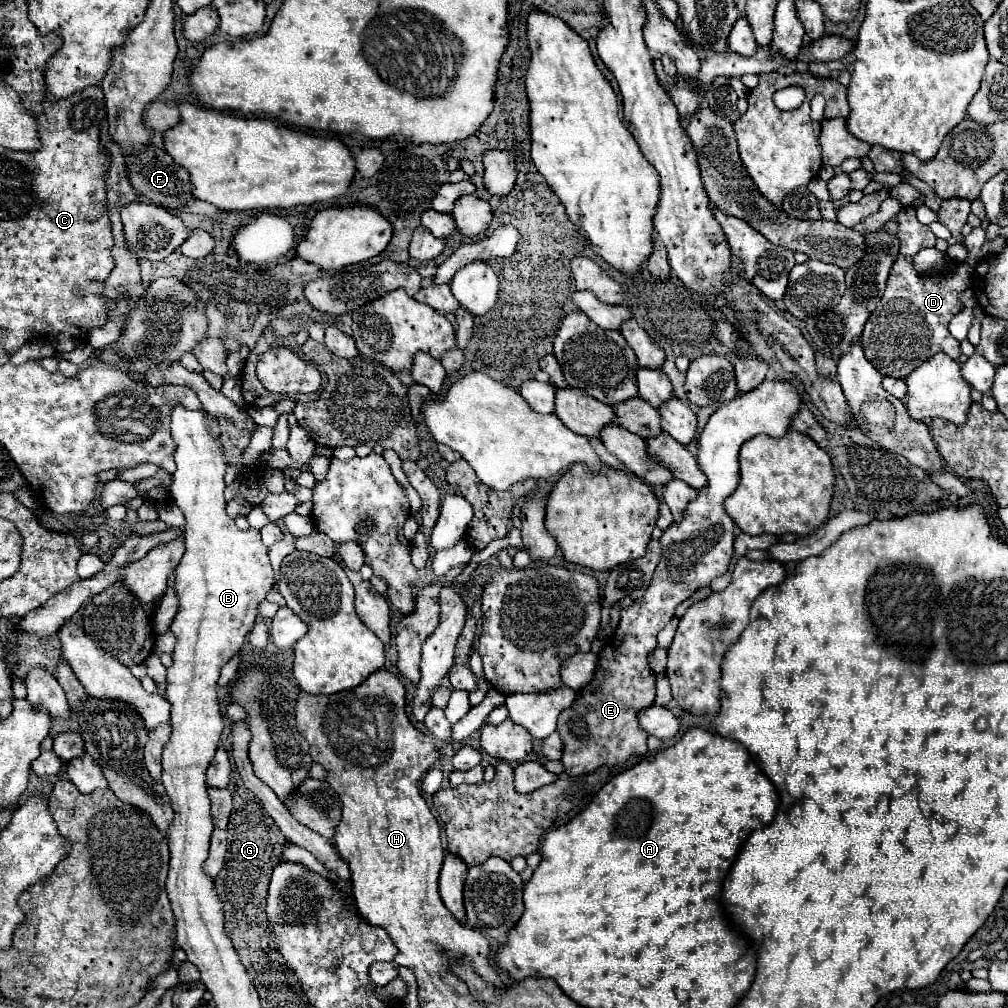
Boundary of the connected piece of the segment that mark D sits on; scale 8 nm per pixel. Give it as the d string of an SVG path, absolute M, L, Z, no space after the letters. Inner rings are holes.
M898 256L888 276L882 302L870 314L860 338L866 358L882 376L906 378L912 370L938 352L944 352L954 360L962 354L960 342L948 332L948 322L962 310L958 296L968 288L972 276L974 268L970 268L966 262L960 262L952 266L948 274L934 274L934 278L930 278L916 272L912 258Z

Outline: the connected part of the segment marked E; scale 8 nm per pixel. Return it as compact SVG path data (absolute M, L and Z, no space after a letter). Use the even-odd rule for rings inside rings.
M764 380L756 390L750 390L748 394L738 394L734 400L722 404L708 420L706 428L702 430L702 436L698 440L698 464L702 468L702 472L708 478L708 486L704 490L698 492L698 498L692 500L684 512L684 518L680 524L670 526L668 530L664 530L660 544L662 544L662 560L654 570L654 578L648 586L648 590L644 592L644 596L640 600L636 600L632 606L622 608L620 612L620 624L618 630L614 634L614 638L606 640L604 652L600 654L600 662L596 668L596 674L592 678L592 682L588 686L584 686L580 690L580 698L574 702L574 706L570 710L564 710L560 714L558 720L558 732L564 740L564 754L562 754L562 762L568 774L578 776L578 774L588 774L598 770L600 766L616 766L626 762L632 754L646 754L648 746L646 746L646 738L648 734L638 726L636 714L642 708L648 708L654 704L654 692L656 692L656 684L654 684L654 674L648 666L648 654L656 648L656 634L672 620L674 610L680 602L684 602L690 594L694 594L698 588L708 586L716 576L724 574L730 566L732 560L732 542L734 542L734 520L728 516L726 508L724 508L724 500L736 490L738 486L738 478L740 478L740 470L738 470L738 452L740 446L758 436L758 434L768 434L772 438L780 438L790 430L790 422L792 416L798 412L798 408L802 406L802 396L796 390L796 386L792 382L784 382L784 380ZM576 720L584 720L588 734L586 736L578 736L572 732L572 722Z

